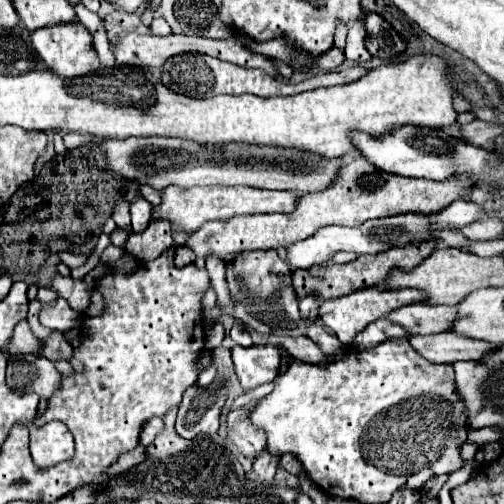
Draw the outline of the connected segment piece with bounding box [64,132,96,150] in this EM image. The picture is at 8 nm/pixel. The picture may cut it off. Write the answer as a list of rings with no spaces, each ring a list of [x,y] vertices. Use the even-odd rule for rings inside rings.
[[[70,132],[70,134],[66,134],[66,136],[64,136],[64,144],[66,144],[66,148],[68,148],[68,150],[78,148],[78,146],[82,146],[82,144],[92,144],[92,142],[96,142],[96,140],[92,140],[92,138],[90,138],[90,136],[86,136],[86,134]]]

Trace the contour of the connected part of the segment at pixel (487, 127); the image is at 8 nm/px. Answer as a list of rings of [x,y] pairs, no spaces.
[[[474,120],[470,124],[464,124],[460,126],[460,140],[466,140],[468,144],[478,144],[478,146],[488,146],[500,132],[502,132],[502,126],[492,126],[488,122],[482,122],[482,120]]]

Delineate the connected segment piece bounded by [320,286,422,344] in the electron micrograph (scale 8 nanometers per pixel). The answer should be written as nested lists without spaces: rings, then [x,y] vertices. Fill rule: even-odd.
[[[372,286],[372,288],[356,290],[348,296],[342,296],[342,298],[324,300],[320,306],[320,320],[324,320],[324,324],[336,332],[336,336],[342,344],[352,344],[354,336],[360,334],[362,330],[366,330],[366,326],[372,324],[374,320],[390,314],[396,308],[420,304],[420,302],[422,302],[422,292],[410,292],[410,288],[396,288],[394,292],[382,292],[382,288]]]

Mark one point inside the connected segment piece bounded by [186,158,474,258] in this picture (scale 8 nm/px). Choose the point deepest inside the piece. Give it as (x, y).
(361, 192)

